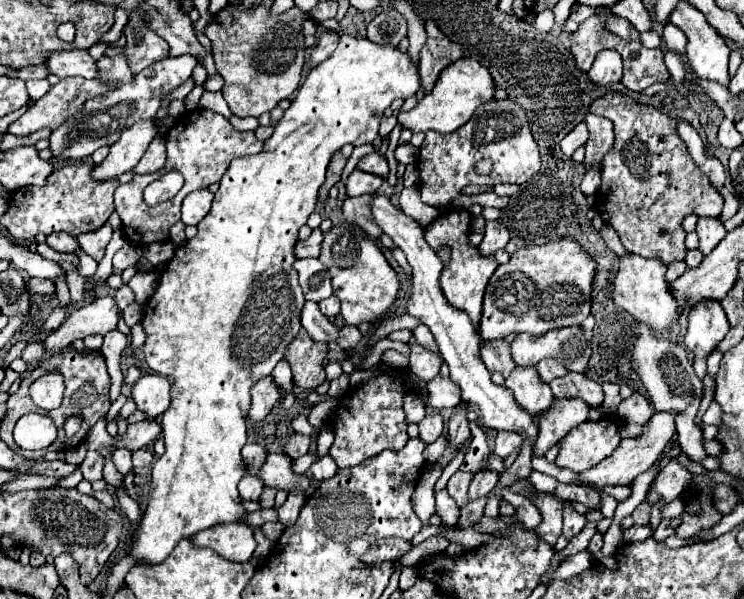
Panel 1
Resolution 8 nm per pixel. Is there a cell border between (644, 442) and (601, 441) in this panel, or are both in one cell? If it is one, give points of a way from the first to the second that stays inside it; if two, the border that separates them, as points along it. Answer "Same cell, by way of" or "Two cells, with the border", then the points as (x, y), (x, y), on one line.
Two cells, with the border (580, 475), (582, 472), (602, 462), (602, 460), (609, 458), (621, 439)

